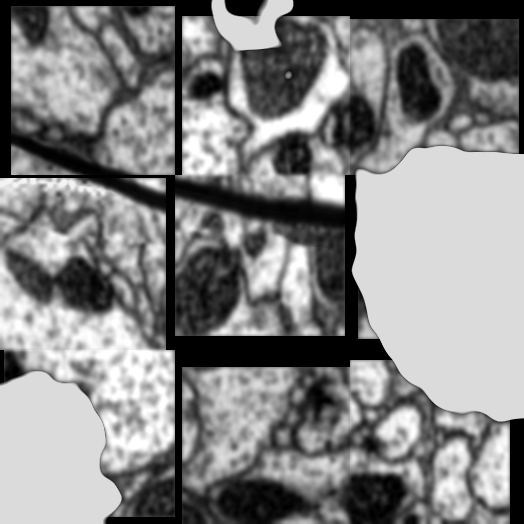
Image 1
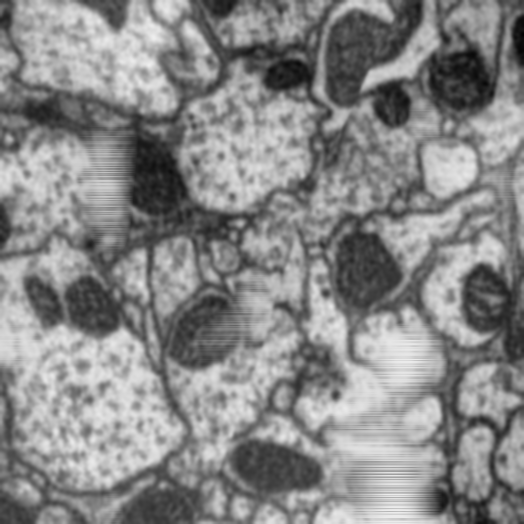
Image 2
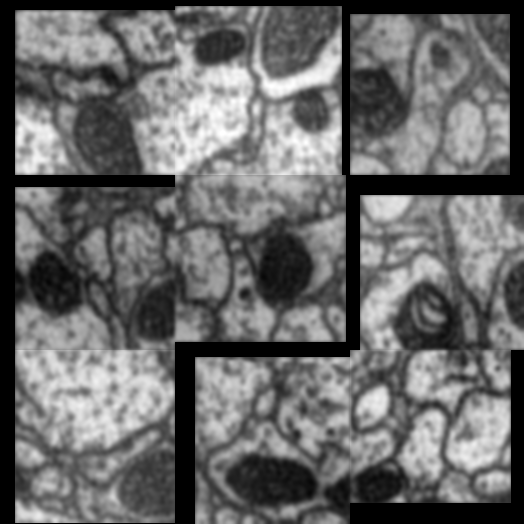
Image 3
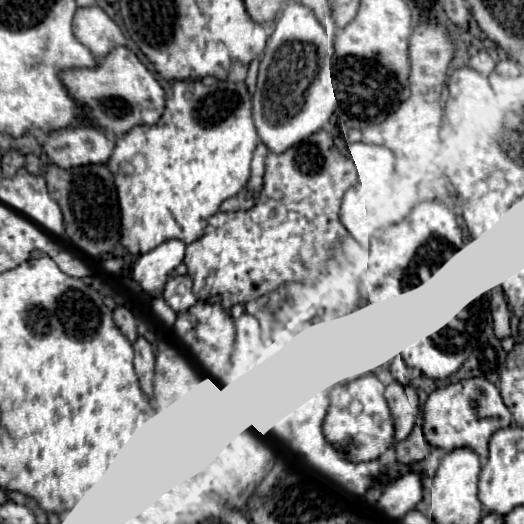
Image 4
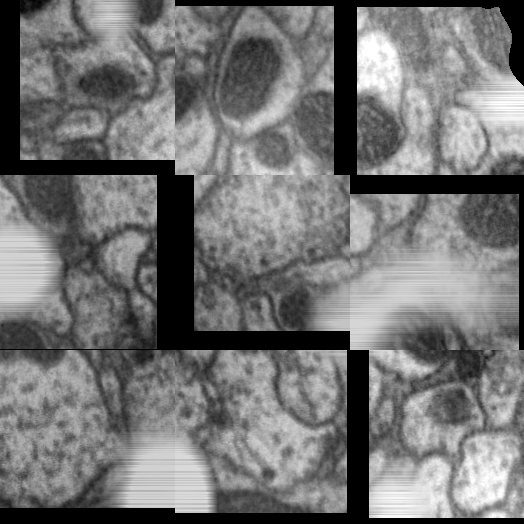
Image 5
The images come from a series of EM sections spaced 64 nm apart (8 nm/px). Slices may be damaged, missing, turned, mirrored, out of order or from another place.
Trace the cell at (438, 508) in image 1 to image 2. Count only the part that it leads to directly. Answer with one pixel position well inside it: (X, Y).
(471, 478)

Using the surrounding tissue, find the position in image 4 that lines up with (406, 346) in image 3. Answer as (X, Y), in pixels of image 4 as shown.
(439, 345)

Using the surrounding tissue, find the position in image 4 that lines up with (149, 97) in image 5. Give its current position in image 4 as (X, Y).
(156, 123)

